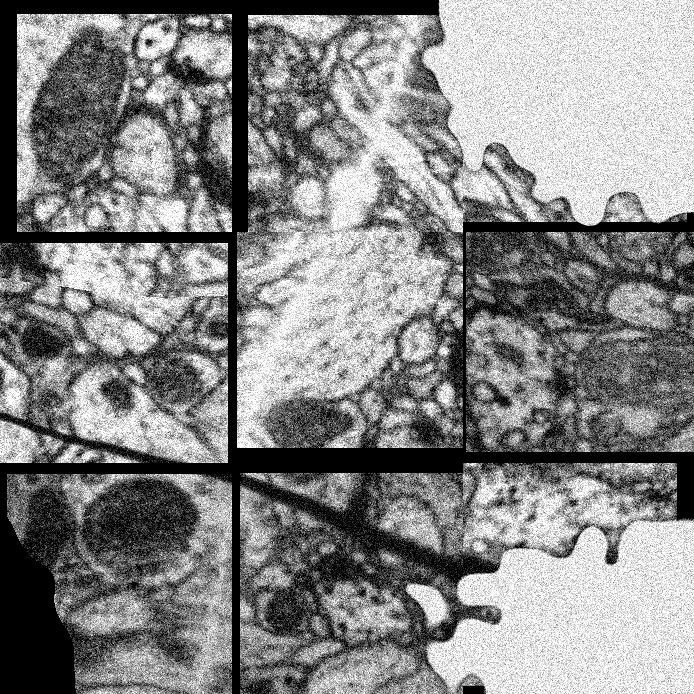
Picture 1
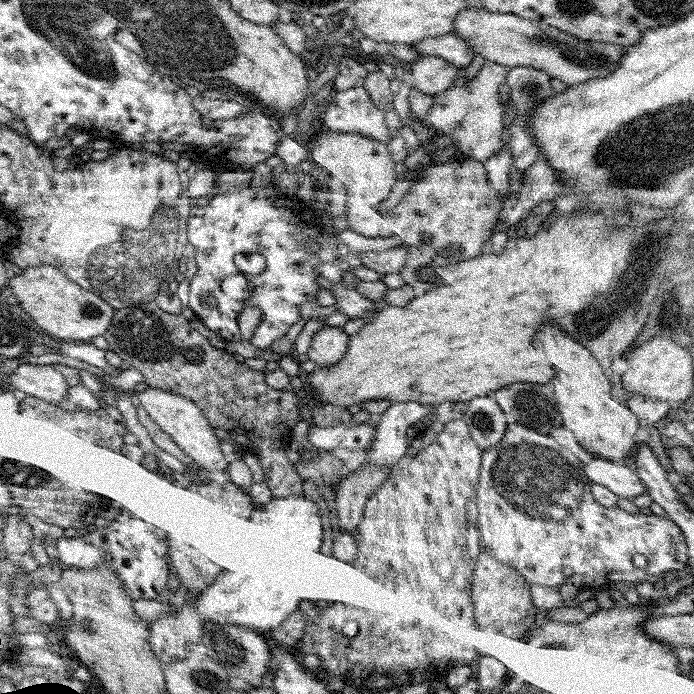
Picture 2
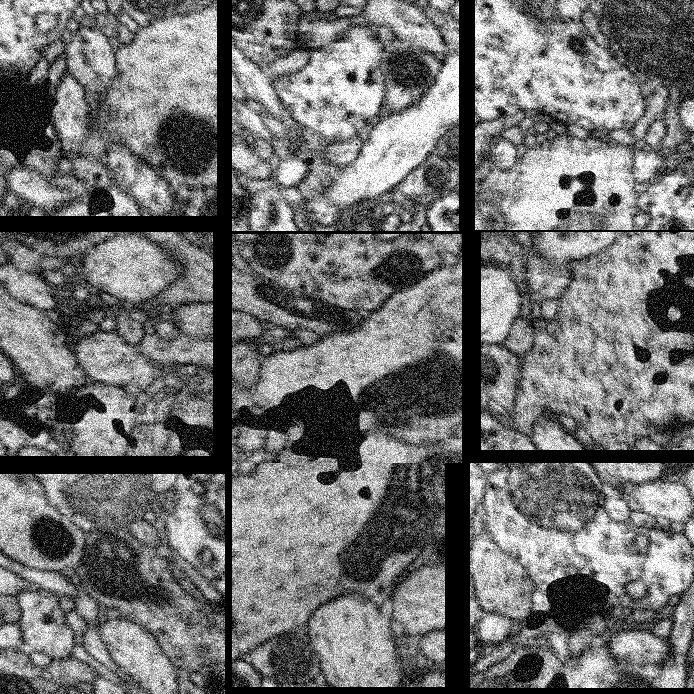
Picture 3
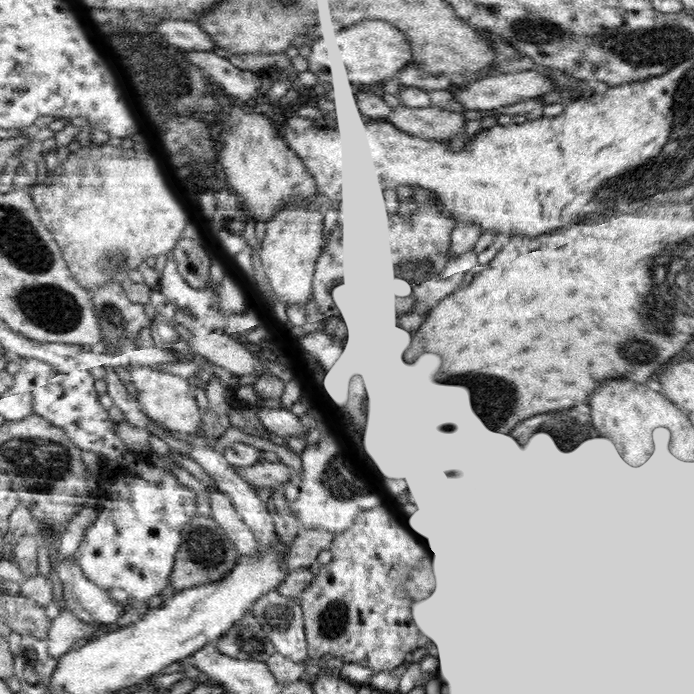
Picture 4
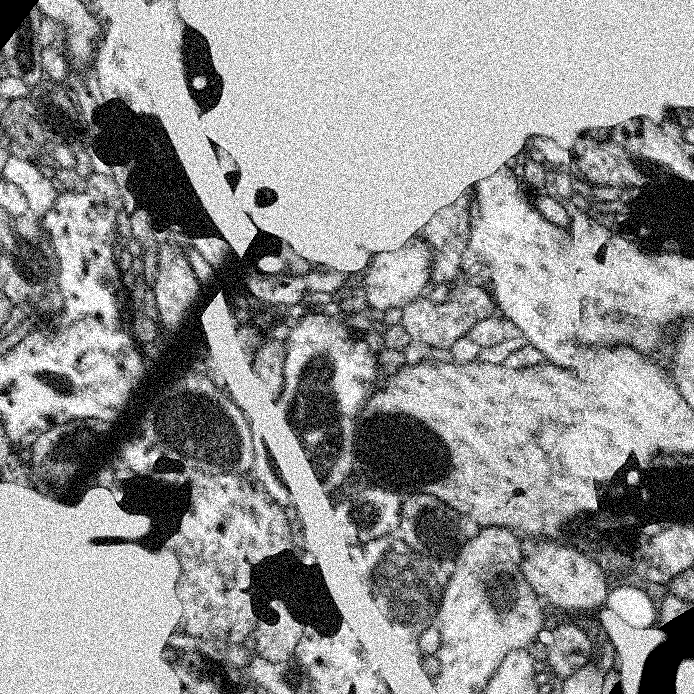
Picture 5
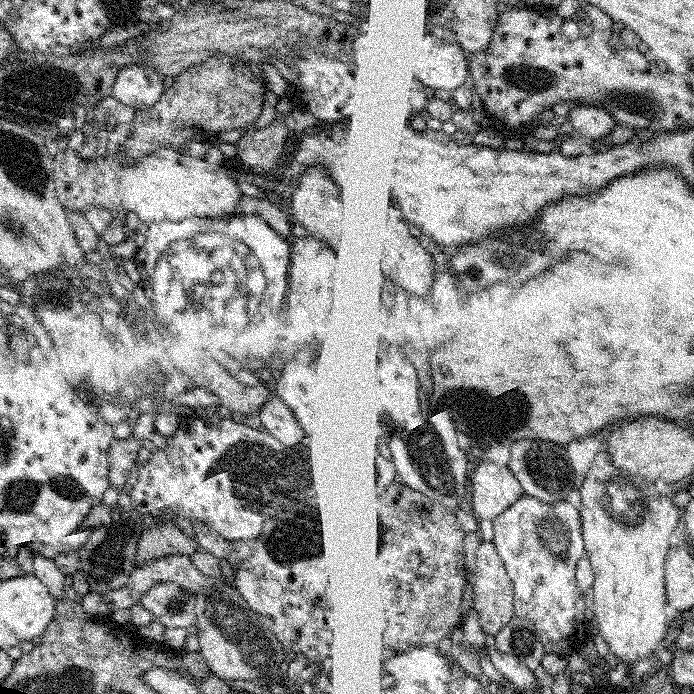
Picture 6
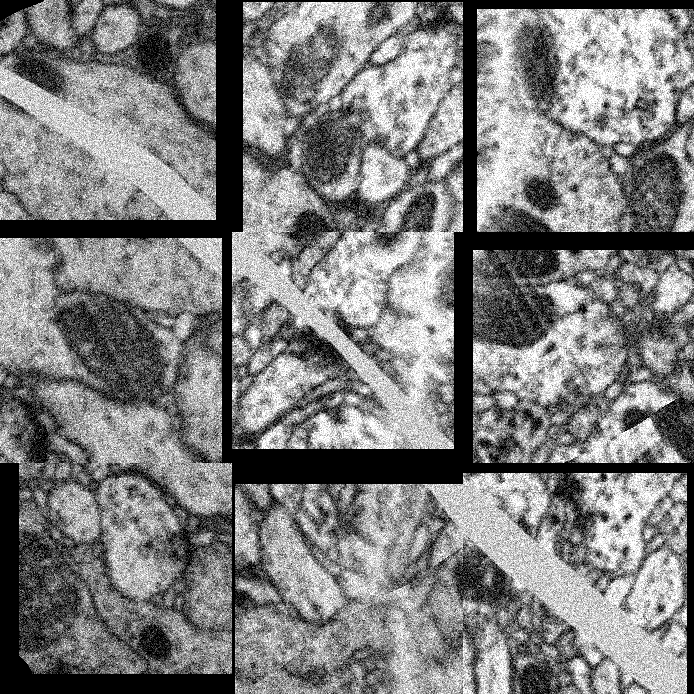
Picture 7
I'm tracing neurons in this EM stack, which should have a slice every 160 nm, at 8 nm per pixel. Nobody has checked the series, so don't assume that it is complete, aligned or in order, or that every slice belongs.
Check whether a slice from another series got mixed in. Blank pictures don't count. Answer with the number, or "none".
none

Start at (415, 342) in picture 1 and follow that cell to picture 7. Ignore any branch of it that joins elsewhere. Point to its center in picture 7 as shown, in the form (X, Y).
(404, 289)

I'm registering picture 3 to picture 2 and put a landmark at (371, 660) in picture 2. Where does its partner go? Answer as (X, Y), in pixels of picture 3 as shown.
(600, 394)

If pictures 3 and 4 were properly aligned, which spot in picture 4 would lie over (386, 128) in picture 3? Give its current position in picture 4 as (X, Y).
(184, 593)

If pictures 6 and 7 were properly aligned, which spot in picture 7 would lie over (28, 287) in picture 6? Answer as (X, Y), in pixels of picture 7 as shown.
(492, 597)

